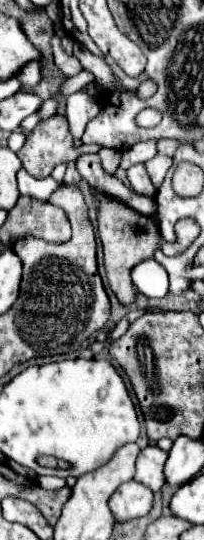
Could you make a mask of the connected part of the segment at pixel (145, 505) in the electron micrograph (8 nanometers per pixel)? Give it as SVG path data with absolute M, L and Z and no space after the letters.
M127 481L113 493L109 507L117 517L117 521L143 517L153 507L153 491L137 481Z

